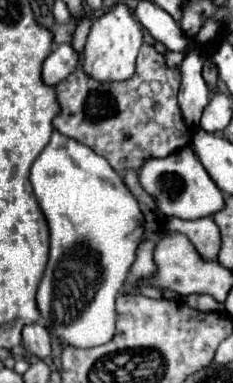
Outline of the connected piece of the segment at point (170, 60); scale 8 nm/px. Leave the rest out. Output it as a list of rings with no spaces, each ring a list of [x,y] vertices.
[[[158,43],[156,45],[156,49],[164,55],[164,61],[166,61],[166,67],[170,67],[170,69],[176,69],[178,65],[180,65],[180,61],[184,59],[184,53],[172,53],[172,51],[168,51],[162,43]]]

